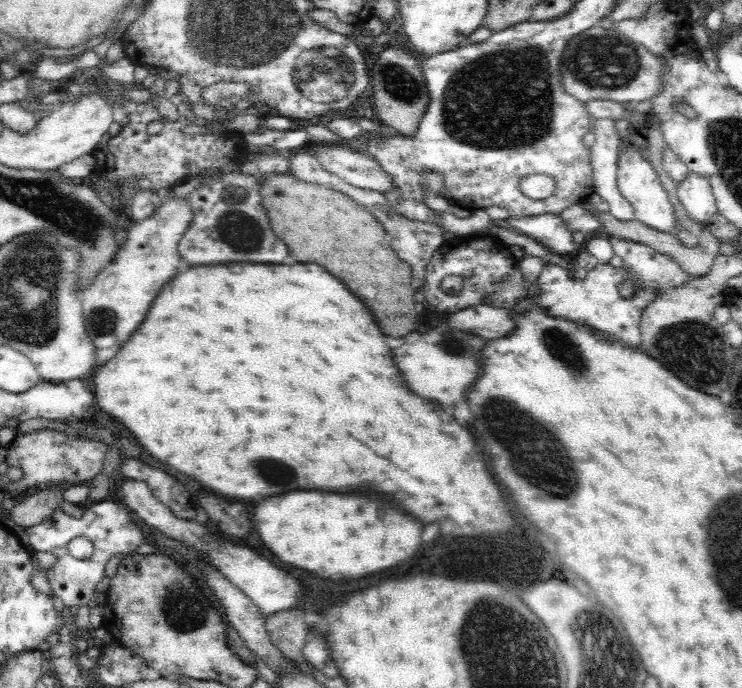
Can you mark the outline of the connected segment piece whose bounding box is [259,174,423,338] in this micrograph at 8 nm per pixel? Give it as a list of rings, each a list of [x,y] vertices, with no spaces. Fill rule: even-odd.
[[[292,174],[264,175],[259,184],[259,196],[271,229],[280,240],[288,242],[290,252],[300,262],[316,262],[334,274],[370,310],[384,334],[400,338],[421,325],[423,314],[418,313],[421,307],[416,302],[412,271],[392,254],[388,242],[384,242],[384,228],[364,206],[332,187],[304,182]],[[344,236],[348,240],[344,240]],[[390,300],[396,304],[374,304]]]

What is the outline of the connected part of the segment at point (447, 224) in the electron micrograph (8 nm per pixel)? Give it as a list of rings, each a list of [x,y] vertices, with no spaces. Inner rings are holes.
[[[486,209],[471,211],[471,215],[465,218],[458,218],[451,213],[439,212],[436,216],[436,225],[442,227],[444,232],[450,230],[457,236],[466,235],[488,235],[490,234],[490,223],[492,218]]]

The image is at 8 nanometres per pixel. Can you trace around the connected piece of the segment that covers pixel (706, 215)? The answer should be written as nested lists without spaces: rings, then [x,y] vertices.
[[[689,172],[677,186],[676,196],[688,218],[698,224],[706,224],[717,214],[710,185],[705,178],[697,174]]]

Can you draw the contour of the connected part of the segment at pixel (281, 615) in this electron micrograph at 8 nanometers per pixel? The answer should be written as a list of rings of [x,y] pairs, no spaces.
[[[304,608],[288,609],[269,614],[265,627],[274,646],[289,660],[298,662],[303,658],[301,652],[308,640],[307,626],[304,621]]]

